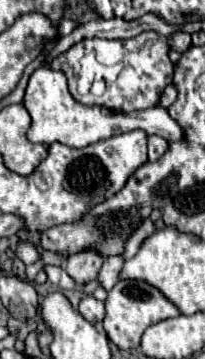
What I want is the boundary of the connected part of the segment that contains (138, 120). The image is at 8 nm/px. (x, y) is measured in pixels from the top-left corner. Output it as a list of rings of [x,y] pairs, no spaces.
[[[47,66],[37,68],[27,84],[25,90],[25,100],[23,100],[27,112],[31,114],[31,128],[27,132],[27,138],[31,142],[39,142],[43,146],[49,146],[53,142],[61,142],[67,144],[71,148],[83,148],[89,144],[95,144],[99,140],[111,138],[115,132],[123,134],[123,132],[131,132],[135,128],[143,130],[145,134],[157,134],[165,140],[181,140],[181,128],[179,124],[167,114],[165,108],[161,106],[153,106],[147,110],[135,110],[129,114],[119,114],[119,112],[111,112],[105,106],[85,106],[79,104],[77,100],[73,100],[73,96],[67,90],[67,78],[63,72],[55,72]]]

